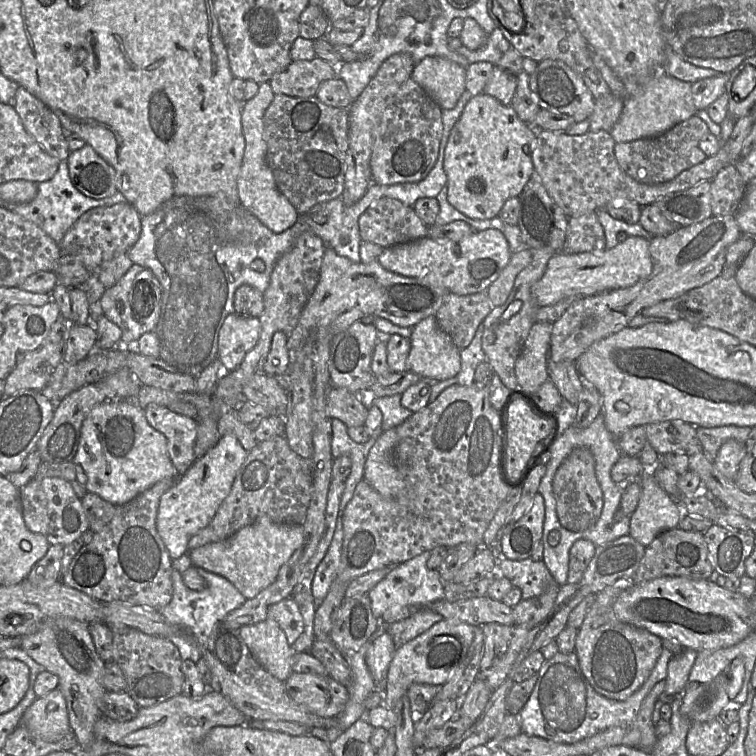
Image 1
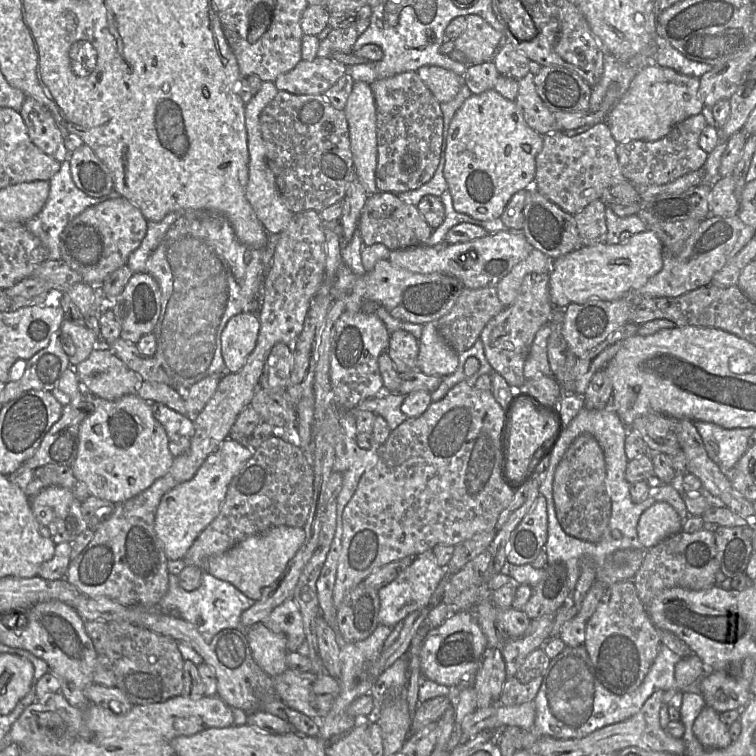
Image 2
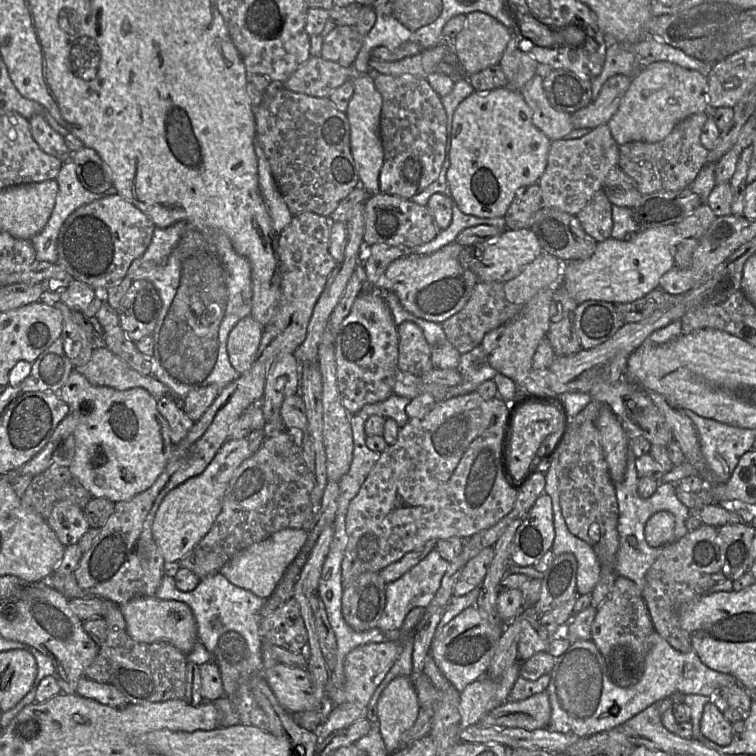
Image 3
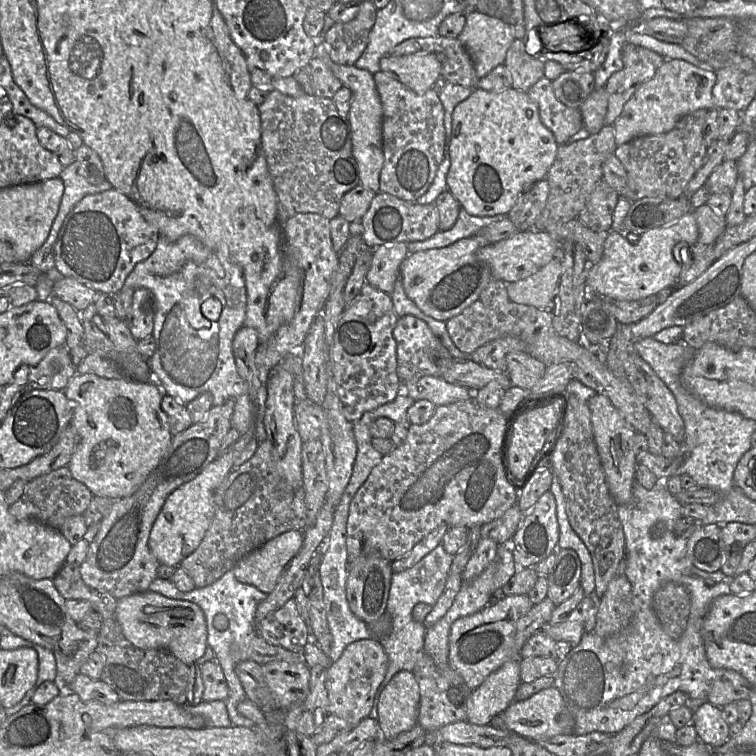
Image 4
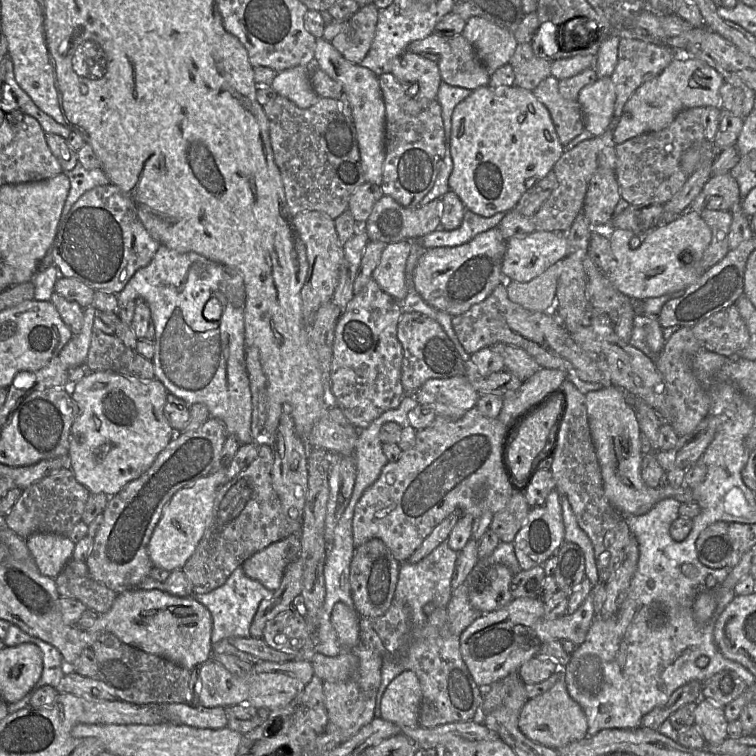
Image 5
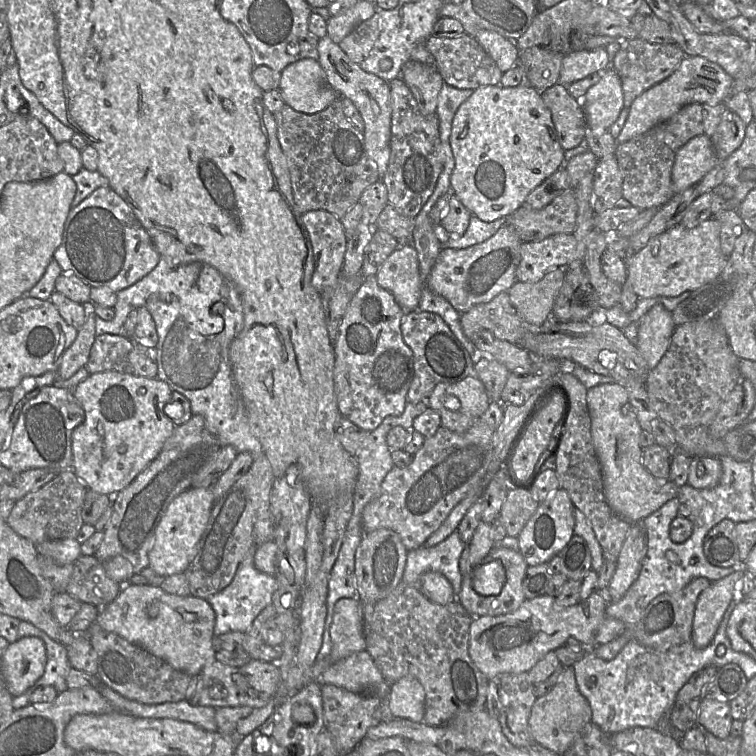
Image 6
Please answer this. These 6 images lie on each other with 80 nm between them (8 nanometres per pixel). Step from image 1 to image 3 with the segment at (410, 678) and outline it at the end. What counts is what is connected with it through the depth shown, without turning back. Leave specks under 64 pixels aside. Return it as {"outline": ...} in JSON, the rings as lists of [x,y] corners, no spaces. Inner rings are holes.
{"outline":[[[471,606],[435,633],[430,654],[443,675],[461,692],[487,672],[502,632],[503,626],[491,623],[478,608]]]}

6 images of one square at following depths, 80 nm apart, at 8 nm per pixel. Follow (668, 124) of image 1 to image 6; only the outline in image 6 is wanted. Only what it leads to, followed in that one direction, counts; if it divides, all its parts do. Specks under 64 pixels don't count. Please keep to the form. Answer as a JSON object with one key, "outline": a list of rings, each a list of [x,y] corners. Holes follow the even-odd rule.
{"outline":[[[701,56],[685,57],[668,78],[634,99],[629,107],[627,120],[616,138],[617,143],[629,141],[657,124],[667,121],[685,105],[699,103],[714,106],[723,103],[729,96],[733,81],[734,79],[717,63]]]}

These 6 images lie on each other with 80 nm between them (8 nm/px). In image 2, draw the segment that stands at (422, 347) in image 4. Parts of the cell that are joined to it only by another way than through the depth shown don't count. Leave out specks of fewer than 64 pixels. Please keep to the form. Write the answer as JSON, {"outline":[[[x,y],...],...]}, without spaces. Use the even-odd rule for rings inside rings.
{"outline":[[[396,330],[390,334],[387,353],[398,373],[406,373],[417,368],[419,340],[405,330]]]}

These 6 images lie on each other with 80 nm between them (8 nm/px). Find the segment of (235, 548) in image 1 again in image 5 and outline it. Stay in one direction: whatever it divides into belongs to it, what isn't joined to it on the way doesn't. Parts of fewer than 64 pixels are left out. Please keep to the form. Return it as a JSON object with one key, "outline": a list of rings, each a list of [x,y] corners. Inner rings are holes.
{"outline":[[[300,534],[290,535],[253,554],[241,567],[246,576],[275,591],[280,586],[286,567],[299,557],[300,550]]]}

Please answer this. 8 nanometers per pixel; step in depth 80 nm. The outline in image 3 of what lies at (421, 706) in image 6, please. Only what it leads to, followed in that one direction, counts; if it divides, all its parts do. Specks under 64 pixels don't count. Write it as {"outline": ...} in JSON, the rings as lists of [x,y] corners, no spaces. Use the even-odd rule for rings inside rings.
{"outline":[[[408,676],[394,678],[382,691],[377,727],[389,754],[401,746],[401,736],[415,723],[420,710],[413,681]]]}

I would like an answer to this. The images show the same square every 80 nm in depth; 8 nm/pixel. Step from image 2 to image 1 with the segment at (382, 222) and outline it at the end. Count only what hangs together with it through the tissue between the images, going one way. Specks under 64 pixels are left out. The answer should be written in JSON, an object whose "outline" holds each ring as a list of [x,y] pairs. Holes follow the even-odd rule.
{"outline":[[[389,197],[373,201],[359,217],[358,225],[362,241],[383,248],[426,237],[428,231],[413,207]]]}

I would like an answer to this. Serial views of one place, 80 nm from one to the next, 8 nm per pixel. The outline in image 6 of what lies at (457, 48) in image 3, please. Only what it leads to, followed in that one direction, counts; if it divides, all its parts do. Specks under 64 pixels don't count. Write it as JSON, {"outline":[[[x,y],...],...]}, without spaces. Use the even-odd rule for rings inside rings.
{"outline":[[[480,30],[475,39],[503,73],[518,64],[520,50],[514,41],[490,30]]]}

